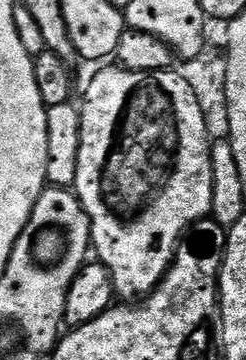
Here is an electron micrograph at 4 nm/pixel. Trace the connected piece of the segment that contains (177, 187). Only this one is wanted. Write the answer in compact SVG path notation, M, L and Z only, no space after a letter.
M120 64L109 65L101 68L106 68L106 70L99 71L90 80L89 87L85 90L85 99L79 102L81 139L78 148L78 172L75 173L73 186L77 199L83 204L89 217L89 223L91 223L91 236L93 237L91 246L95 251L96 261L107 268L113 281L114 295L121 300L141 300L152 294L153 289L165 278L165 273L169 271L169 265L173 263L177 246L186 230L190 226L194 226L196 222L206 221L213 213L211 139L207 132L207 124L203 120L203 112L199 109L199 100L195 100L195 92L191 92L191 84L187 84L187 80L180 72L174 72L172 69L131 72Z

